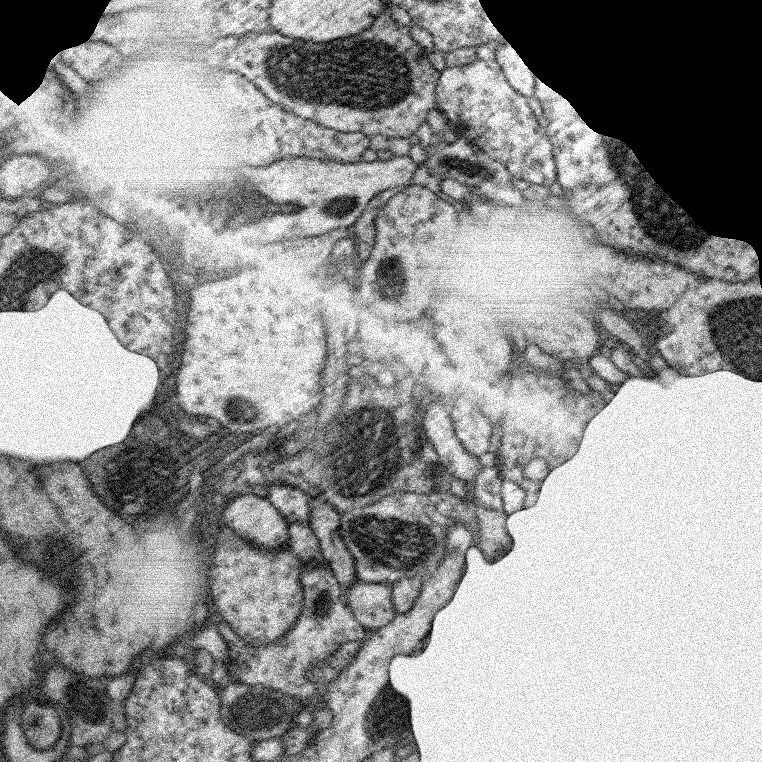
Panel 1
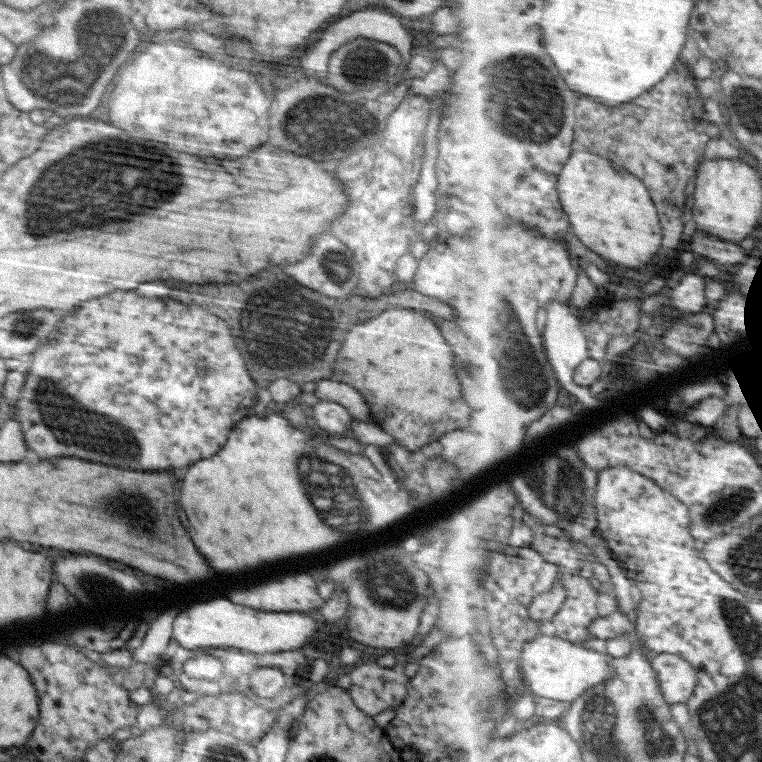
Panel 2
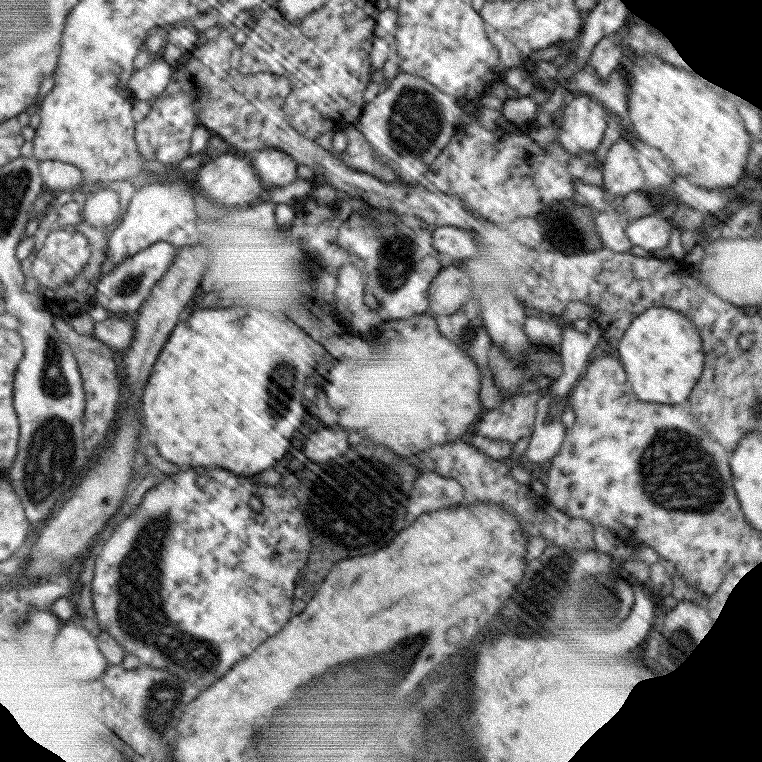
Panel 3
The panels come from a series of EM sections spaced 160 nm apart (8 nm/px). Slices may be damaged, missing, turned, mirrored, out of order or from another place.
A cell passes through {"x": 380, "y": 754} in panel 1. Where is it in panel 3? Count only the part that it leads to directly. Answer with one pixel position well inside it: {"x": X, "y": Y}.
{"x": 608, "y": 225}

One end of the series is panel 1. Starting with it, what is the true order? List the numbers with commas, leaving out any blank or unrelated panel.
1, 3, 2

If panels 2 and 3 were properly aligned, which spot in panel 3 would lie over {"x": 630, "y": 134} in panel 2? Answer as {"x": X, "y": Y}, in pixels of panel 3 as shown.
{"x": 725, "y": 378}

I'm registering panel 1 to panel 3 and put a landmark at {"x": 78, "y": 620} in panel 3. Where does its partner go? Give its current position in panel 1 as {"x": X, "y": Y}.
{"x": 47, "y": 202}

